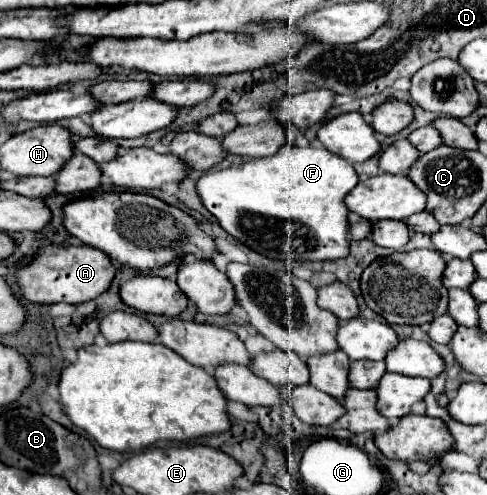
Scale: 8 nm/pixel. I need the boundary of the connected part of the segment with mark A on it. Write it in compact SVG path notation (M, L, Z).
M45 246L39 250L39 256L33 260L33 264L17 272L17 286L23 298L29 302L81 304L103 294L111 286L115 272L117 264L105 252L93 246Z

